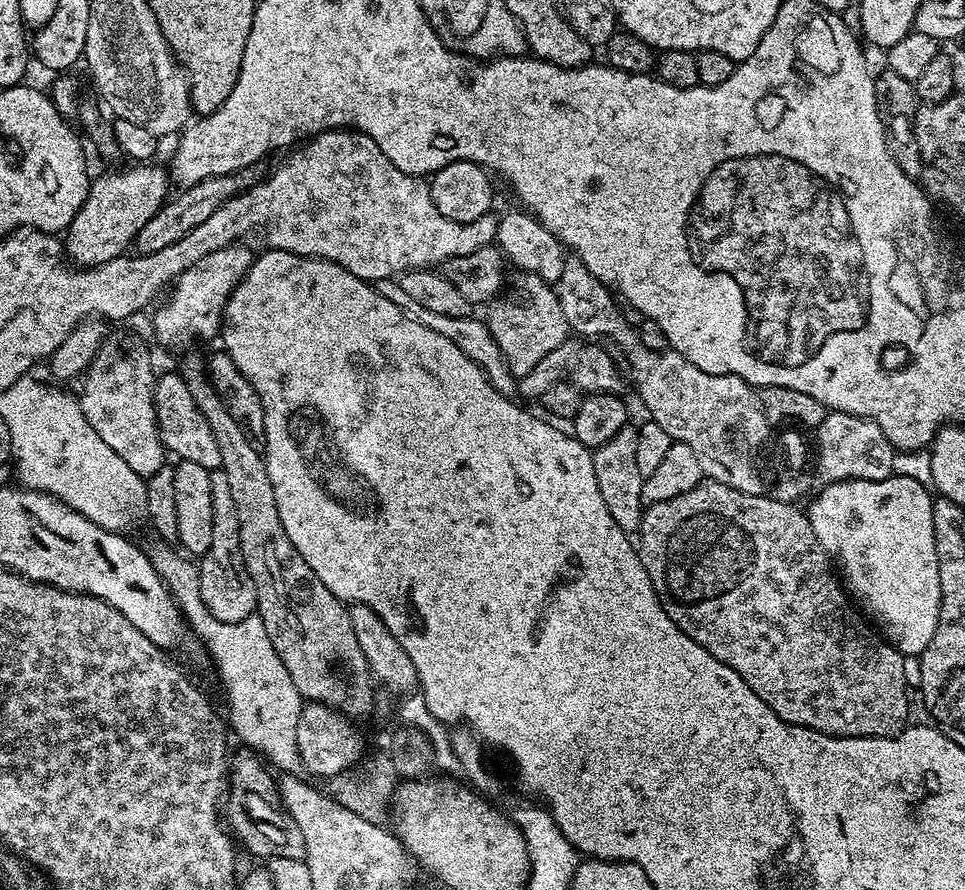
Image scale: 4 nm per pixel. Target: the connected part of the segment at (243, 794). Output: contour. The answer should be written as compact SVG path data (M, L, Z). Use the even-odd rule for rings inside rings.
M248 755L252 756L240 756L230 764L230 787L226 792L226 820L227 823L228 820L232 823L231 831L235 839L239 843L241 840L245 850L252 856L268 856L267 858L281 856L304 860L306 841L302 838L302 830L298 830L298 822L294 822L294 818L290 818L290 814L284 809L277 781L274 776L272 780L271 774L268 773L269 765L259 755Z

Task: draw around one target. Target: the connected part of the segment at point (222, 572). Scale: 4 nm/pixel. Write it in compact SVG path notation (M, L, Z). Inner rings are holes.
M216 470L210 476L210 490L213 492L213 537L208 552L198 560L200 589L206 610L218 618L218 622L242 622L242 618L256 612L256 591L254 582L246 570L242 558L242 542L238 534L238 510L230 495L230 482L226 482L223 470Z

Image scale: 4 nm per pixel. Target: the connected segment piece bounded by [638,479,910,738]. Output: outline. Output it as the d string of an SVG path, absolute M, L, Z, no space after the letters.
M705 479L698 486L694 486L694 490L686 490L686 494L678 494L678 498L670 498L666 502L652 504L644 509L644 517L640 520L638 529L638 551L640 561L646 570L646 574L650 578L650 582L654 586L654 590L660 599L662 610L666 610L666 614L670 618L670 622L674 622L678 626L678 630L682 630L694 642L698 642L698 646L702 646L714 658L718 658L718 662L722 662L726 666L730 666L730 670L734 670L734 674L738 674L742 678L742 682L746 682L746 686L750 686L750 690L754 690L754 694L758 694L758 698L762 698L762 702L766 702L766 706L770 706L770 710L774 710L774 714L778 714L778 718L782 718L787 724L794 726L802 726L810 730L818 730L827 736L886 736L894 737L900 735L905 728L909 727L908 720L908 672L904 669L906 657L899 652L893 644L889 644L887 639L857 609L854 607L853 601L846 595L845 589L842 587L841 581L838 579L837 573L834 571L833 561L830 559L828 552L818 542L818 538L814 534L812 524L808 520L808 513L803 507L797 506L795 503L787 500L777 500L771 495L751 496L745 492L734 490L730 486L726 486L717 480Z

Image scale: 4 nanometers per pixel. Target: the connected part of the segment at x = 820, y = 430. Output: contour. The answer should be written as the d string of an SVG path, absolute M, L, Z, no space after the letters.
M825 411L824 421L814 430L816 472L829 485L844 480L885 480L896 472L897 449L882 434L875 420L861 420L845 412Z

